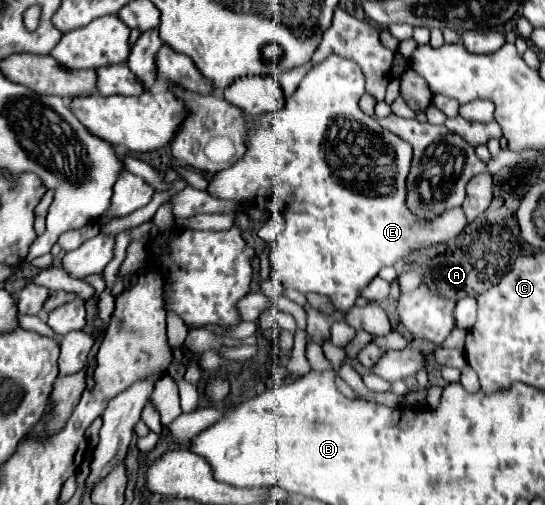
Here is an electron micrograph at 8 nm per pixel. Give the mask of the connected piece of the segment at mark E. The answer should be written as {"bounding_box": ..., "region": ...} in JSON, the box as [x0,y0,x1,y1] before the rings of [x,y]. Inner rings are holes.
{"bounding_box":[208,56,468,312],"region":[[[328,56],[322,64],[314,66],[306,78],[300,82],[298,90],[286,98],[286,106],[284,110],[276,112],[276,114],[264,114],[264,116],[258,116],[258,118],[252,118],[256,122],[256,128],[250,132],[248,136],[248,150],[246,150],[246,156],[242,160],[238,160],[234,166],[230,166],[228,170],[216,174],[208,186],[208,192],[216,198],[224,198],[224,200],[236,200],[236,202],[250,202],[250,204],[256,204],[256,200],[260,200],[260,196],[274,196],[276,200],[282,200],[286,204],[286,210],[290,212],[290,216],[294,218],[284,218],[284,230],[282,234],[276,238],[276,244],[274,248],[270,250],[270,280],[276,282],[276,284],[282,284],[284,288],[294,288],[302,294],[320,294],[320,296],[326,296],[332,304],[334,304],[334,310],[336,312],[344,312],[348,308],[354,306],[356,298],[360,296],[362,288],[382,270],[382,266],[394,266],[398,260],[418,252],[418,250],[424,250],[424,248],[434,248],[438,244],[444,244],[448,240],[454,240],[468,224],[462,208],[450,208],[446,210],[442,216],[436,216],[434,220],[422,220],[418,216],[414,216],[408,208],[406,208],[406,176],[410,172],[410,160],[412,160],[412,148],[408,142],[404,142],[400,136],[392,134],[392,132],[386,132],[384,128],[380,128],[378,120],[374,116],[368,116],[360,110],[358,106],[358,100],[362,98],[364,94],[364,76],[362,76],[362,70],[358,68],[358,64],[354,64],[352,60],[346,60],[342,56]]]}

